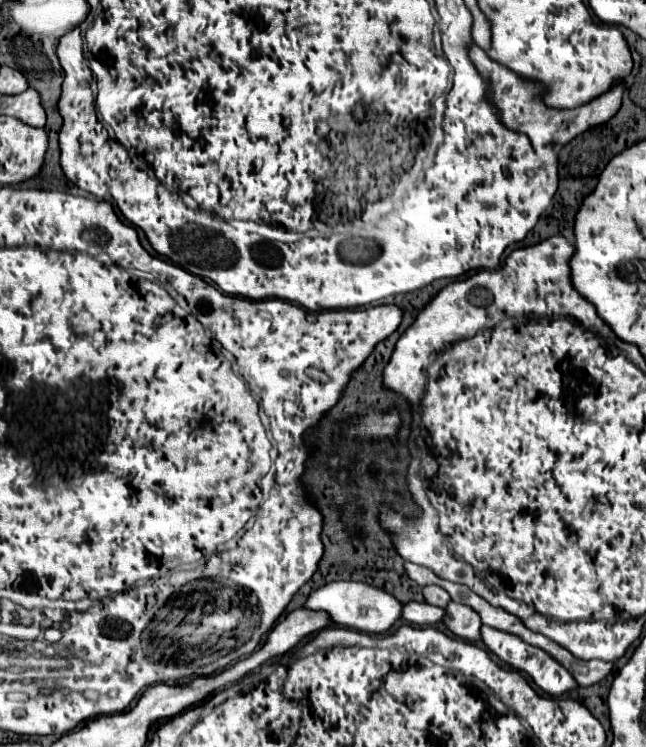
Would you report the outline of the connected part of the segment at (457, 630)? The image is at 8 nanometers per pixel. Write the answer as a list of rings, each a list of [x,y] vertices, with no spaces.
[[[450,603],[446,607],[446,615],[444,615],[444,623],[448,625],[448,629],[468,641],[478,641],[480,639],[480,615],[474,609],[468,609],[468,605],[460,605],[460,603]]]

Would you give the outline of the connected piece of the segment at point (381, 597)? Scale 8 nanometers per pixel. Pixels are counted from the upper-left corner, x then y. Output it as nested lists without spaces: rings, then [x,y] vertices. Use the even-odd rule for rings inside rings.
[[[360,581],[326,583],[324,587],[320,587],[318,591],[314,591],[308,597],[304,607],[314,609],[314,611],[316,609],[326,611],[326,613],[330,613],[330,617],[336,625],[358,629],[364,633],[386,633],[400,619],[400,609],[404,609],[404,605],[396,597],[392,597],[390,593],[386,593],[378,587],[372,587],[368,583],[360,583]]]

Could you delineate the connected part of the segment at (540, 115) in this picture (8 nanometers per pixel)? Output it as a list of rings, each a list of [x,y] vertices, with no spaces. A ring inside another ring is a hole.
[[[472,43],[472,47],[470,47],[470,59],[480,69],[480,73],[484,73],[484,77],[488,77],[492,81],[494,105],[502,111],[504,125],[514,131],[526,133],[530,137],[534,149],[546,147],[548,143],[554,143],[556,147],[566,145],[570,139],[584,133],[586,129],[606,123],[620,109],[620,103],[622,103],[624,81],[616,81],[616,85],[612,85],[612,89],[608,89],[608,93],[592,99],[588,105],[580,105],[576,109],[548,109],[544,105],[544,101],[540,101],[540,93],[544,93],[544,85],[536,85],[536,81],[520,81],[518,73],[514,73],[506,65],[500,65],[498,61],[492,61],[476,43]]]

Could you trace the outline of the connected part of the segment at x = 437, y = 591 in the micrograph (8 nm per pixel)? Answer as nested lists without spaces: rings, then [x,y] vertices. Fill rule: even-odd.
[[[428,585],[424,587],[424,599],[430,603],[430,605],[438,605],[438,607],[446,607],[452,599],[448,597],[448,593],[444,589],[440,589],[438,585]]]

